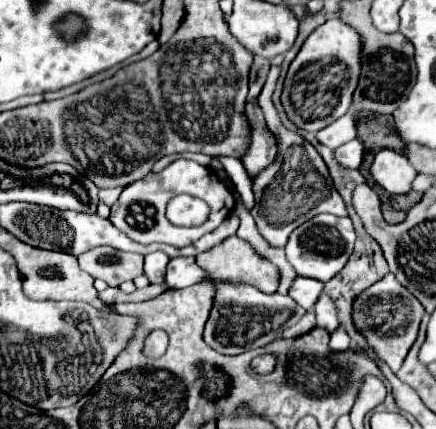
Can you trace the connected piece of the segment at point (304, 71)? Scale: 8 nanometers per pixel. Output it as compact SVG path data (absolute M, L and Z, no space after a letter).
M338 18L324 22L308 36L302 50L290 64L290 70L284 82L284 92L282 92L284 110L298 128L318 132L348 112L352 104L352 92L356 90L356 80L360 78L360 44L362 44L360 34Z

